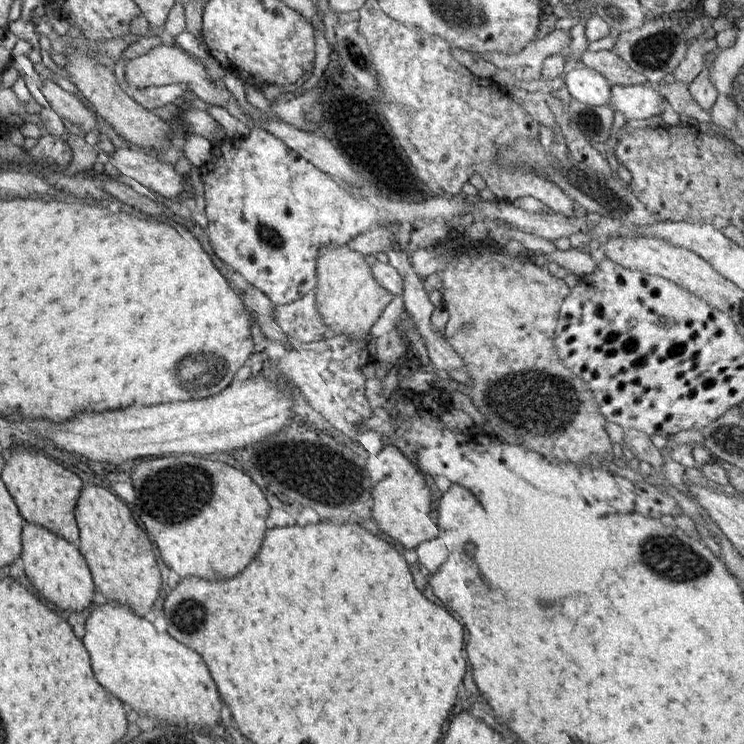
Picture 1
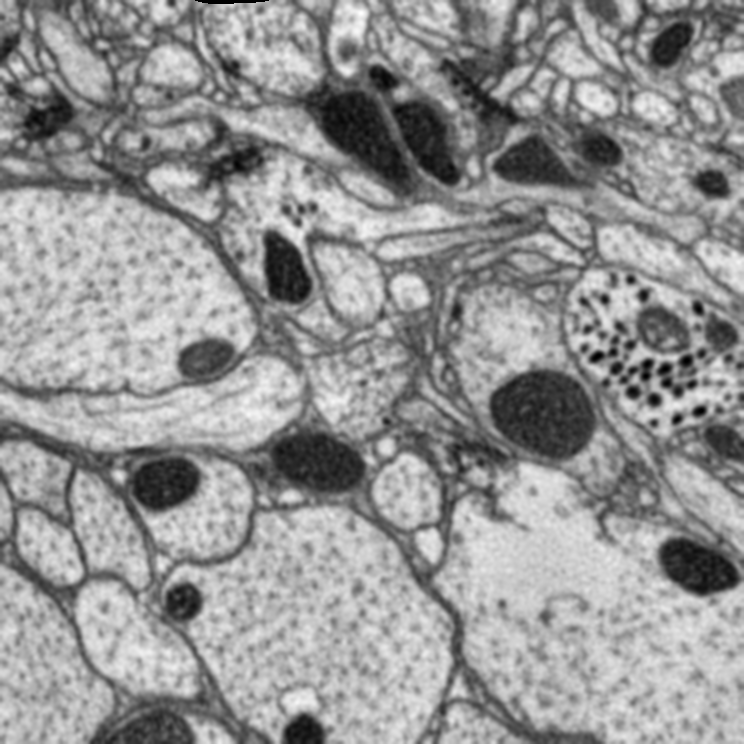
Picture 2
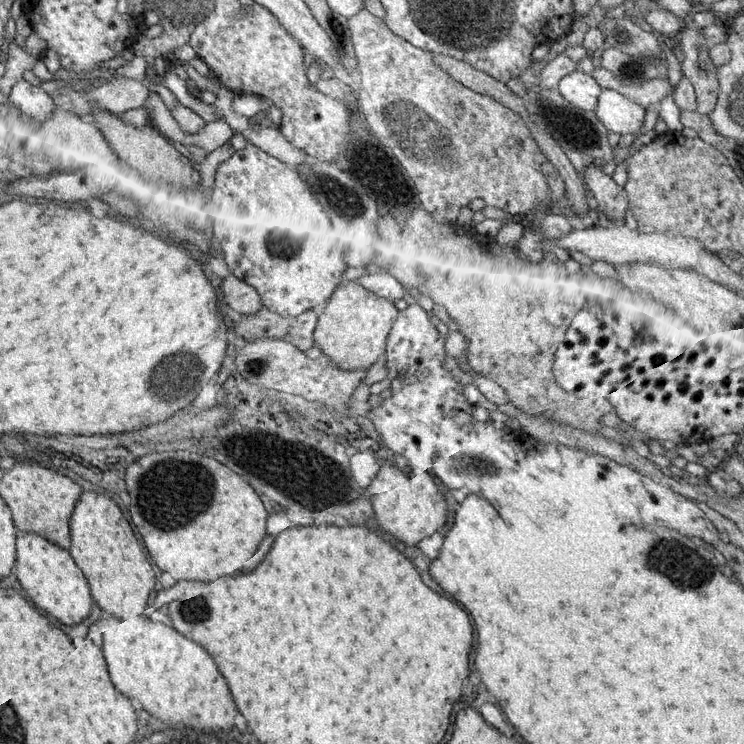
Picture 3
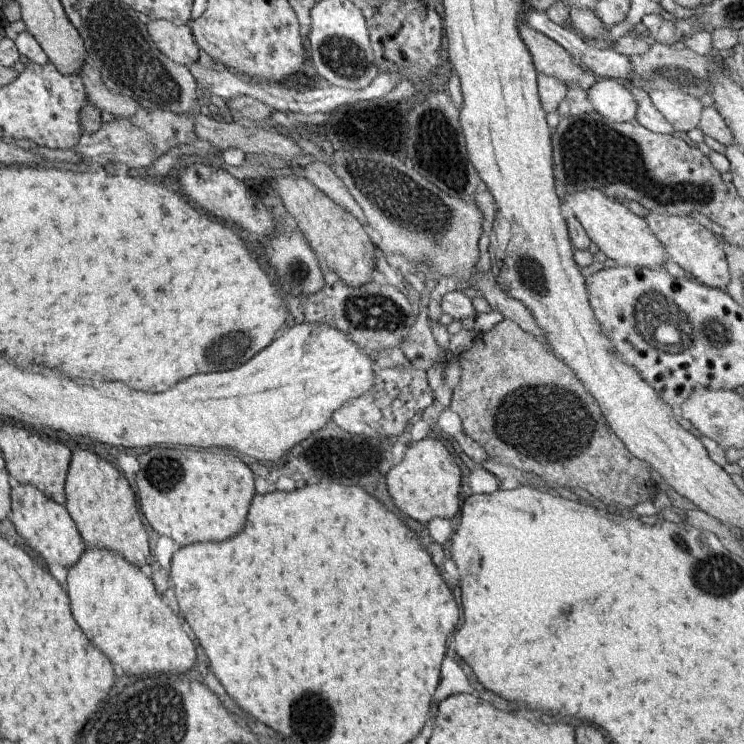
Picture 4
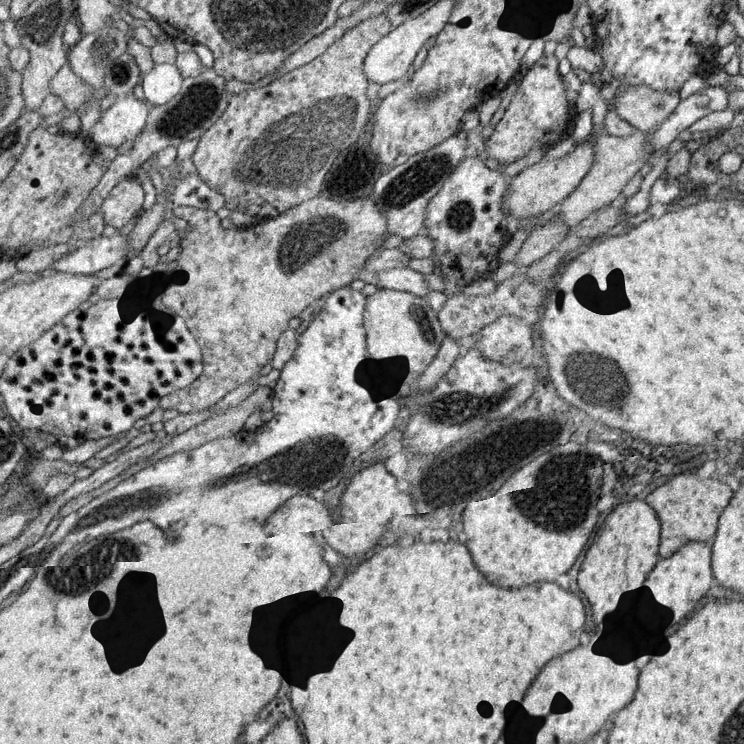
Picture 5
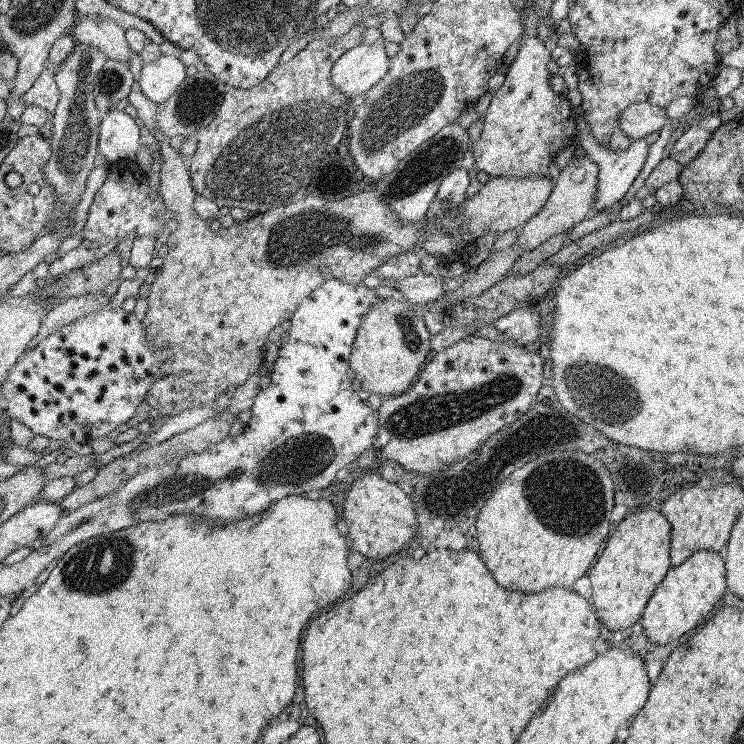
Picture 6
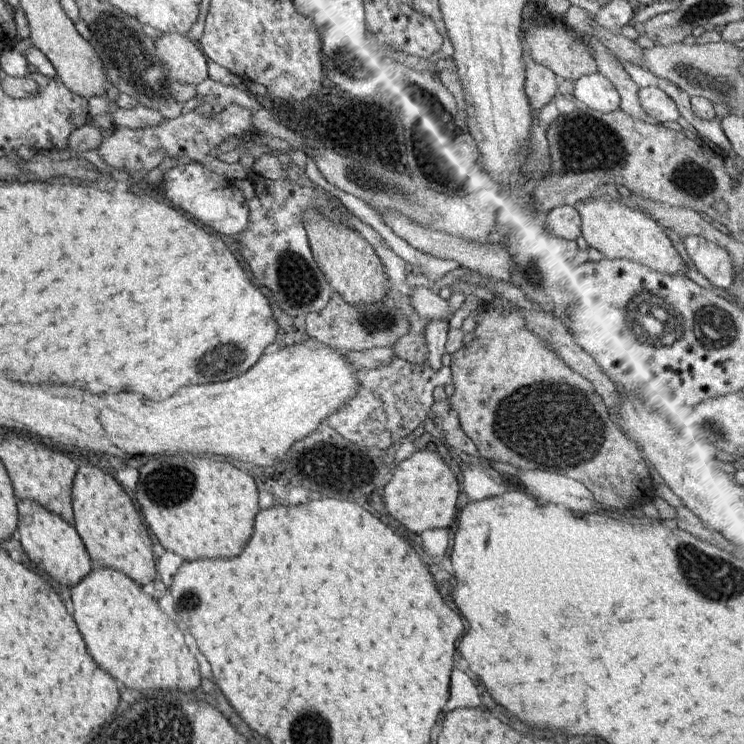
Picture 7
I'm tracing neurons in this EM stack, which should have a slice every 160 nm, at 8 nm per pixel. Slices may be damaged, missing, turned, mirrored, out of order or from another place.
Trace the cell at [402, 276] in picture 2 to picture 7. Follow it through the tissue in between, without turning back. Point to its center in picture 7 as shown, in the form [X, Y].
[430, 307]

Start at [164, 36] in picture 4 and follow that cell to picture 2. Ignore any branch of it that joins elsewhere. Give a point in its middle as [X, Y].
[173, 66]

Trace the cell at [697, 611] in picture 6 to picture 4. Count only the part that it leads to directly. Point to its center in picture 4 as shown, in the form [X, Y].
[48, 527]

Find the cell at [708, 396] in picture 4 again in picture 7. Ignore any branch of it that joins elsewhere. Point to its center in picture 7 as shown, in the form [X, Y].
[742, 426]

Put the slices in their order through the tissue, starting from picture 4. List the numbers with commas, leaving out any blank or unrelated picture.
4, 7, 2, 1, 3, 5, 6

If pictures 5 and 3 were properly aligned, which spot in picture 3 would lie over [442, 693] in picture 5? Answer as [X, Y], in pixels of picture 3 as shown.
[305, 689]

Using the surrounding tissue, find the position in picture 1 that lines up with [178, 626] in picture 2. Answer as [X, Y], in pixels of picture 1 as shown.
[185, 634]

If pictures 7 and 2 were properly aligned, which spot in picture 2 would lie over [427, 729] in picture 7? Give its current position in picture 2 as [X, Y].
[422, 722]

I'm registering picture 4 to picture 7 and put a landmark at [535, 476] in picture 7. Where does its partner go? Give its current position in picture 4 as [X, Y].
[530, 469]

